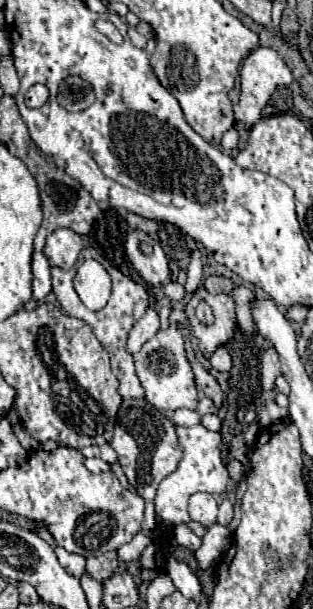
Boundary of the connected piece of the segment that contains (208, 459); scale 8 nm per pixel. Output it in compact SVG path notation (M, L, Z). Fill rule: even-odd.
M202 424L192 428L176 428L178 440L184 446L184 458L178 466L178 470L170 476L166 476L156 492L156 518L160 528L170 530L172 526L186 522L198 536L204 536L202 526L194 526L194 522L188 516L188 498L194 492L224 492L226 482L230 480L228 470L222 462L222 436L220 432L210 432Z

